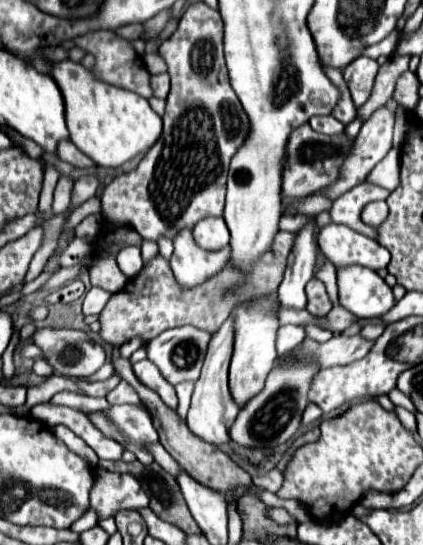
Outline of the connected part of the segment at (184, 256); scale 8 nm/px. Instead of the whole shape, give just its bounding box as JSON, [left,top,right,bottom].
[171,230,231,288]

